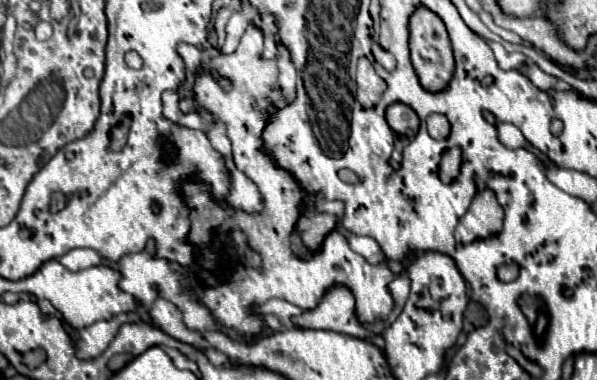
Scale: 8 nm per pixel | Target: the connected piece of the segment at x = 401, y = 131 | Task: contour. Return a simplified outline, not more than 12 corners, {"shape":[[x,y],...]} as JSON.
{"shape":[[405,103],[387,107],[385,119],[399,135],[413,139],[419,115]]}

